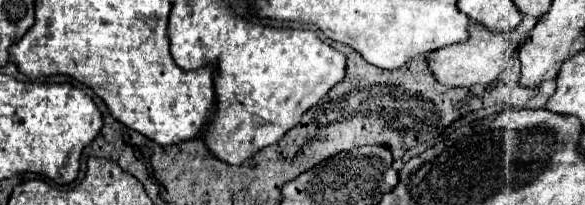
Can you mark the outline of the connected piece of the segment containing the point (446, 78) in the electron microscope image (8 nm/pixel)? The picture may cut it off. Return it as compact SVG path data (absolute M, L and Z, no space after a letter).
M477 22L469 24L469 38L463 44L451 44L445 48L439 48L437 52L431 52L427 56L427 68L433 72L433 78L445 86L453 86L453 88L465 88L465 86L475 86L475 84L491 84L495 82L495 78L507 68L509 58L507 52L509 48L513 48L519 40L523 40L525 34L513 32L513 34L499 34L499 32L491 32L487 28L483 28Z

